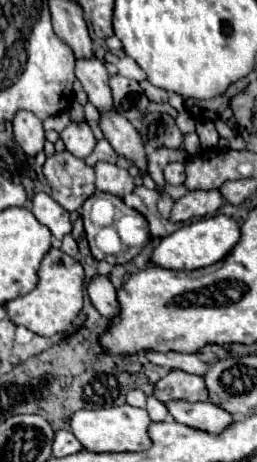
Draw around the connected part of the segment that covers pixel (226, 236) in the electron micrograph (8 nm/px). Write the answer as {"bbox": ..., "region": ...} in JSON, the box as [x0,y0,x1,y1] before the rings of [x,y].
{"bbox":[152,214,240,270],"region":[[[214,214],[210,218],[192,222],[188,226],[178,228],[174,234],[166,236],[160,240],[160,244],[154,248],[152,262],[162,266],[162,268],[172,268],[172,270],[196,270],[210,266],[218,260],[222,260],[240,240],[240,226],[234,218],[224,216],[224,214]]]}

